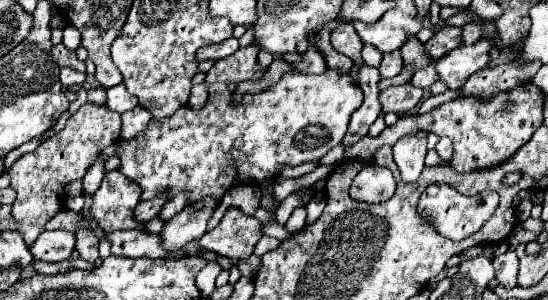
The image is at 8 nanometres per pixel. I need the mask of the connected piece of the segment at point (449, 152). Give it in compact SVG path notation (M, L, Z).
M442 137L442 139L438 141L438 145L436 145L436 151L438 151L438 155L440 155L444 161L450 161L450 159L452 159L452 155L454 155L454 149L452 149L452 139Z

